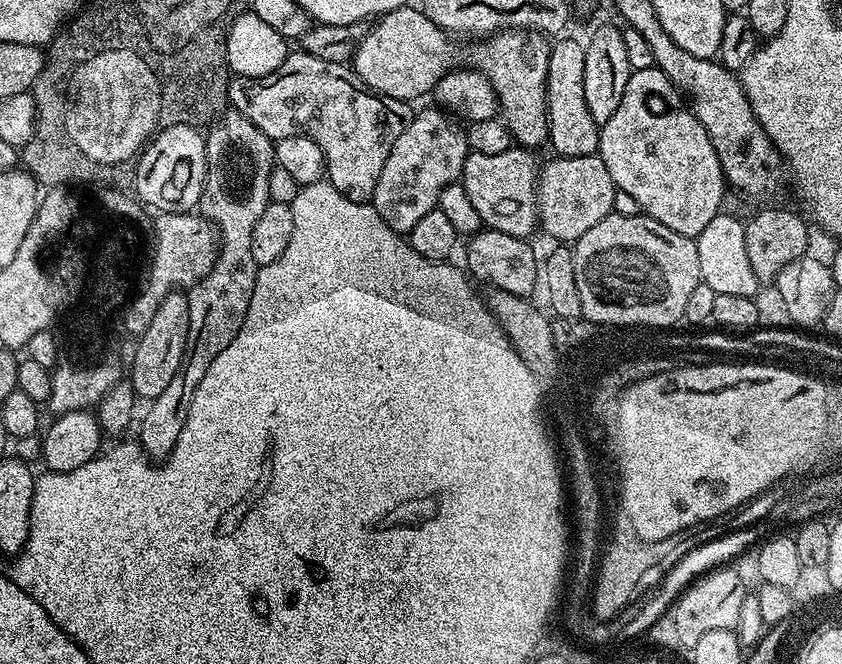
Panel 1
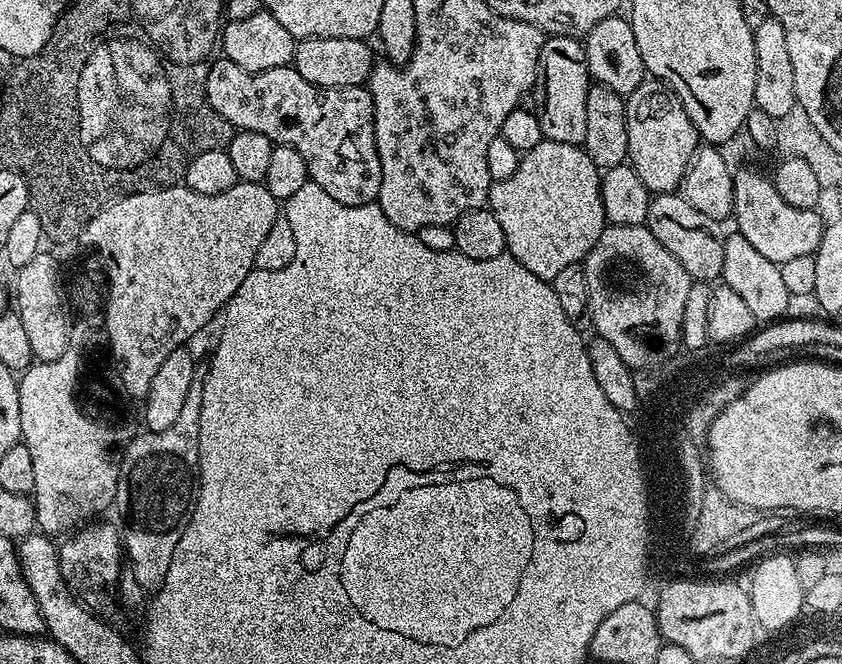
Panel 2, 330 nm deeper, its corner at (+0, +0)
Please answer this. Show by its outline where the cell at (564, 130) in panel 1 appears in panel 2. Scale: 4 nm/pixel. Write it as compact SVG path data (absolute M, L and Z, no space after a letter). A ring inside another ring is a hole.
M548 36L538 58L534 89L534 97L536 96L534 111L538 122L542 122L542 134L545 140L583 145L586 138L586 94L589 87L590 77L583 43L575 36Z

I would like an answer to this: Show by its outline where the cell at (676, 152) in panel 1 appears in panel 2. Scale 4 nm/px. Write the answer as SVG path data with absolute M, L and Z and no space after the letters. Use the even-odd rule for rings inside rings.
M645 78L626 98L627 163L642 178L649 193L676 192L698 147L694 122L686 114L682 102L663 80Z

